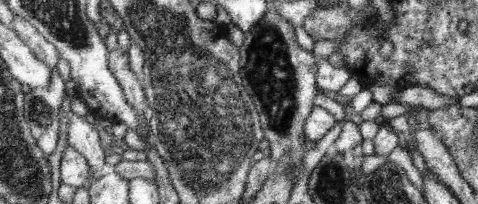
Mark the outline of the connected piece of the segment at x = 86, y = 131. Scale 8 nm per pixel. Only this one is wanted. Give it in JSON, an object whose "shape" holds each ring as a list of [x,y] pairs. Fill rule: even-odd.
{"shape":[[[70,110],[68,117],[68,143],[70,147],[83,154],[92,166],[93,179],[101,176],[102,167],[106,163],[106,155],[100,144],[100,133],[94,128],[90,117],[78,116]]]}

